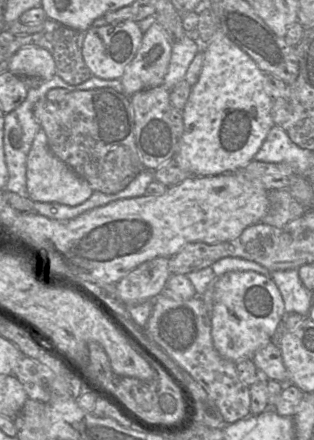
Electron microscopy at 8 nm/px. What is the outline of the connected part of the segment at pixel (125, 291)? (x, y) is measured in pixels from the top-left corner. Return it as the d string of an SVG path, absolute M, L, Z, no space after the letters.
M158 257L142 263L125 277L115 288L121 301L126 305L135 305L154 300L165 290L170 277L169 258Z

